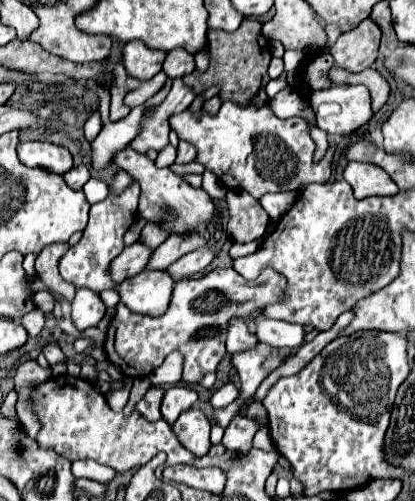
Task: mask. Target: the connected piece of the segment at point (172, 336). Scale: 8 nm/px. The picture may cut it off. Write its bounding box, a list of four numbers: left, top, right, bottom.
[104,268,286,384]

